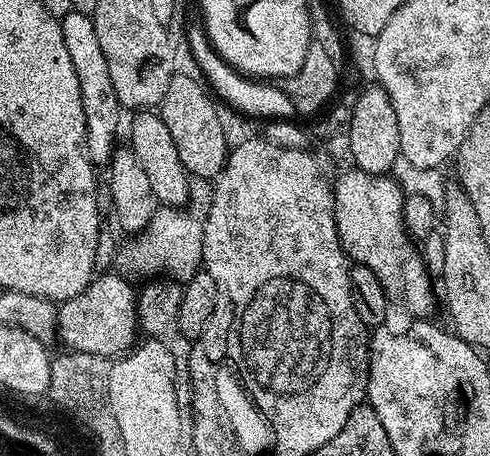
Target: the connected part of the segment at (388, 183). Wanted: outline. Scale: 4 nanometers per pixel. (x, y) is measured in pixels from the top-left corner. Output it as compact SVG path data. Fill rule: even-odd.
M347 166L338 177L333 177L332 187L334 221L347 257L354 264L368 266L368 270L380 278L391 301L398 303L399 300L411 312L411 317L429 317L429 312L434 308L434 288L430 285L430 272L425 264L427 261L419 245L406 231L401 186L390 174L377 176Z

